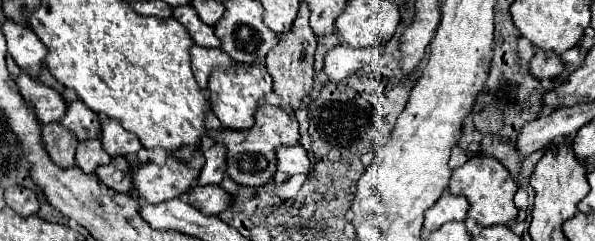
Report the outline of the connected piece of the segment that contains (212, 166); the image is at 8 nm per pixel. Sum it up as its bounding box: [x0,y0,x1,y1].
[199,142,227,186]

